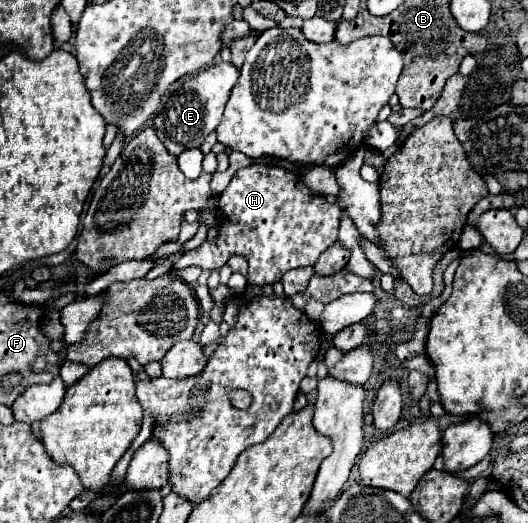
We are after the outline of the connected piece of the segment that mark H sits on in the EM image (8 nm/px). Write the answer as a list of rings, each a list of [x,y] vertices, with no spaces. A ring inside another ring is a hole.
[[[252,165],[238,169],[230,185],[218,199],[220,229],[212,241],[206,239],[200,247],[180,255],[173,270],[198,265],[203,270],[221,268],[231,255],[248,259],[248,283],[266,285],[278,281],[286,271],[314,265],[322,251],[326,251],[338,237],[340,207],[330,205],[322,195],[312,193],[302,177],[284,171],[282,167]]]

